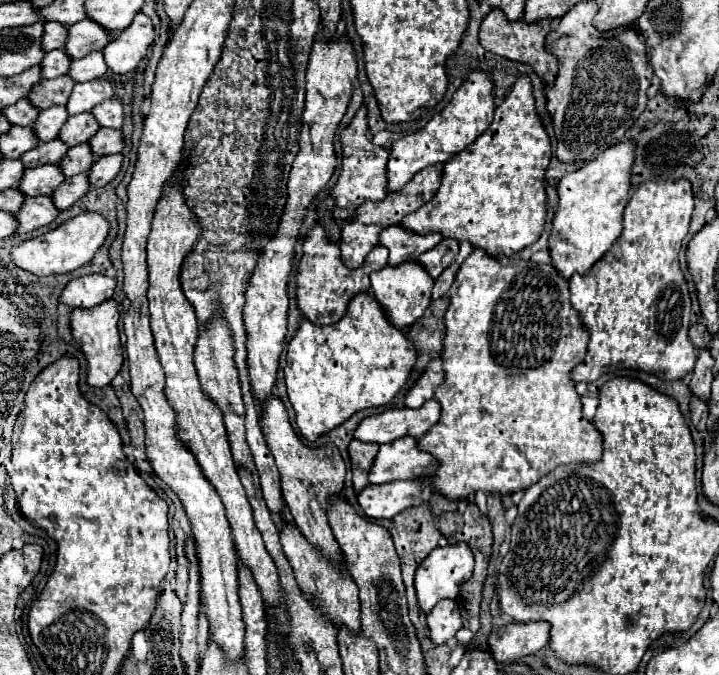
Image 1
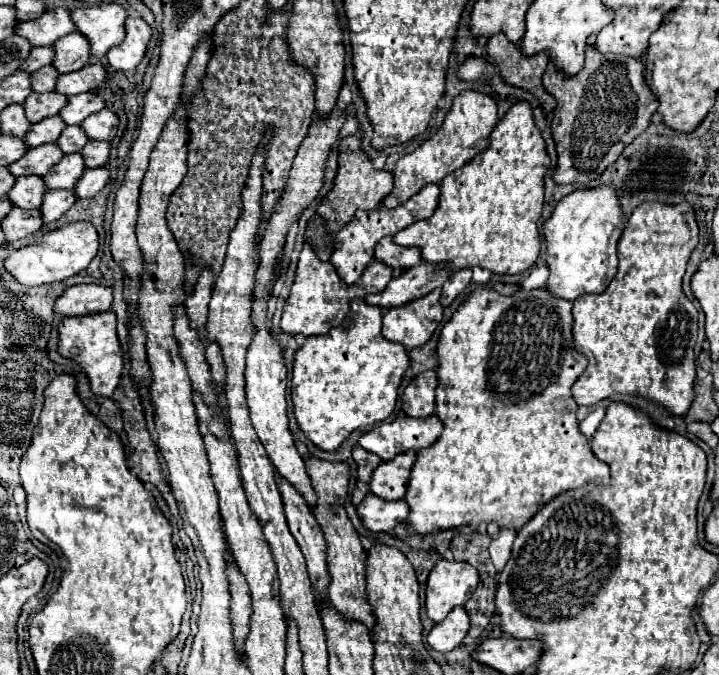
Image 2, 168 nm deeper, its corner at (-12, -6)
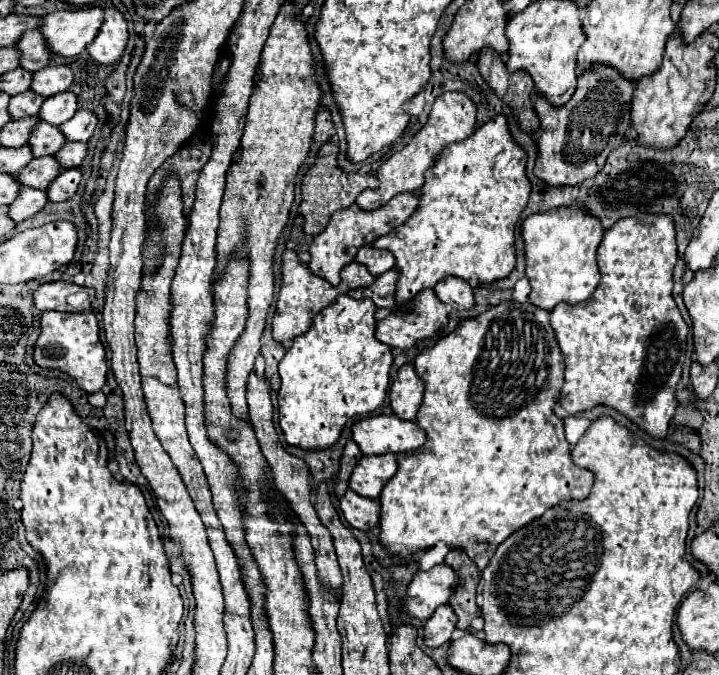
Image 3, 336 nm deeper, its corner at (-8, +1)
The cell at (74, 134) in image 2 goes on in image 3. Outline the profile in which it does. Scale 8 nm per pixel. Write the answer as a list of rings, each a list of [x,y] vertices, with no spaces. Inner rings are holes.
[[[40,121],[32,135],[30,135],[30,145],[32,145],[32,153],[34,157],[42,157],[42,155],[52,155],[52,153],[58,153],[64,143],[68,139],[64,137],[64,133],[60,133],[60,129],[56,125],[50,125],[46,121]]]

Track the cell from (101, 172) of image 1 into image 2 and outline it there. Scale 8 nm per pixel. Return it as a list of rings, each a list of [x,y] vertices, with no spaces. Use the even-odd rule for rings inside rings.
[[[94,168],[94,170],[84,170],[84,176],[80,176],[74,192],[76,198],[92,198],[96,192],[100,192],[106,182],[108,182],[110,174],[106,168]]]

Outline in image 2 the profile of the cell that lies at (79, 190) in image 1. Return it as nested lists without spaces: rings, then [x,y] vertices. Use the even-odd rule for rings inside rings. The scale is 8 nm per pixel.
[[[48,190],[40,204],[40,218],[44,220],[44,224],[50,224],[58,220],[74,202],[76,196],[72,190]]]

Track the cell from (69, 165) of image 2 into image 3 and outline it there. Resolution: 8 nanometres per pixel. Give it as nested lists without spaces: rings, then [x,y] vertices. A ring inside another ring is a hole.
[[[54,155],[32,159],[16,177],[22,185],[34,189],[48,189],[48,185],[62,173],[62,165],[56,161]]]

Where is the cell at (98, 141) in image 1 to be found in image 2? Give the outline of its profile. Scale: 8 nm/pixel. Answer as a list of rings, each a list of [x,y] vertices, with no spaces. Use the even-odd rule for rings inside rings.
[[[88,142],[84,144],[84,148],[80,150],[80,154],[84,156],[84,166],[86,168],[100,168],[106,164],[108,160],[108,152],[110,152],[110,144],[108,142]]]

